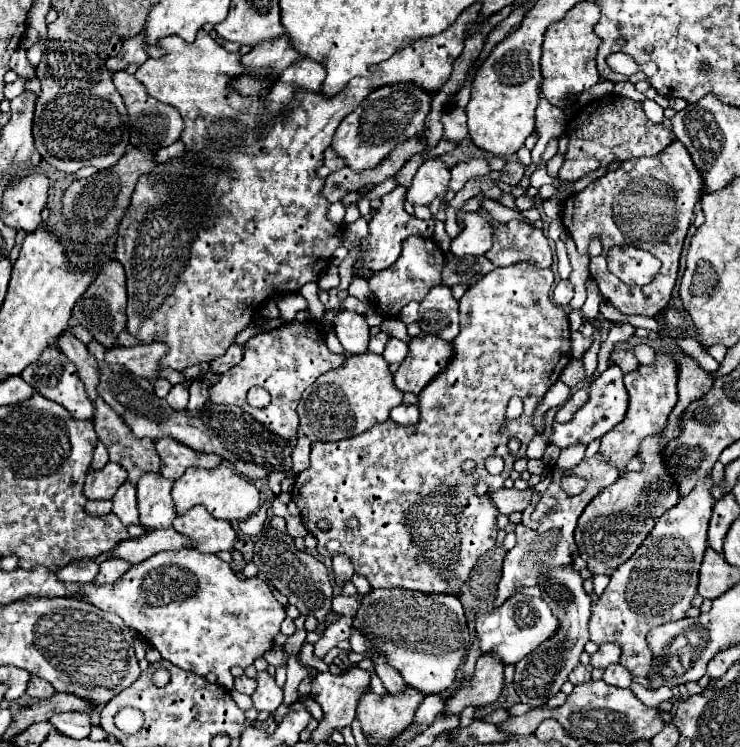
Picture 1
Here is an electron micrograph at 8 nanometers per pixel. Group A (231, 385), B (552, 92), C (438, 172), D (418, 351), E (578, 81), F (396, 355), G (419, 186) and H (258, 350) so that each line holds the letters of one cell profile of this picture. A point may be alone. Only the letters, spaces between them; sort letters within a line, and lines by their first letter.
A H
B E
C G
D
F

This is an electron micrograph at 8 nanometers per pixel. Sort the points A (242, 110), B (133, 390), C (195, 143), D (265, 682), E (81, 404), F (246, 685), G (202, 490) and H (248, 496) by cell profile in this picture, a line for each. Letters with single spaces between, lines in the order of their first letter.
A C
B
D
E
F
G H

